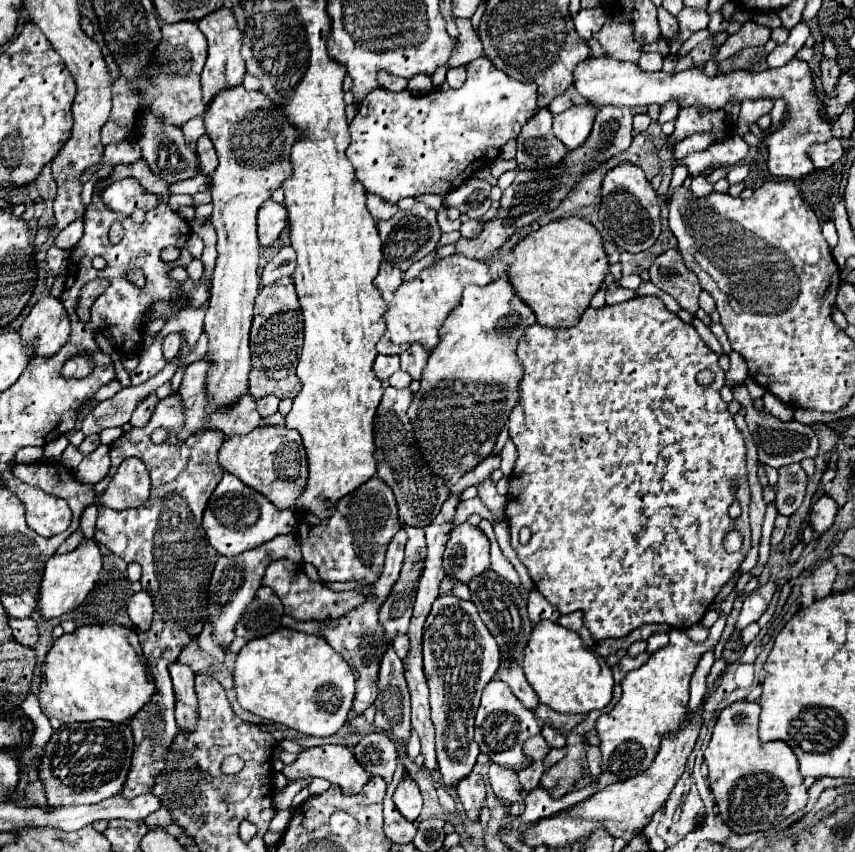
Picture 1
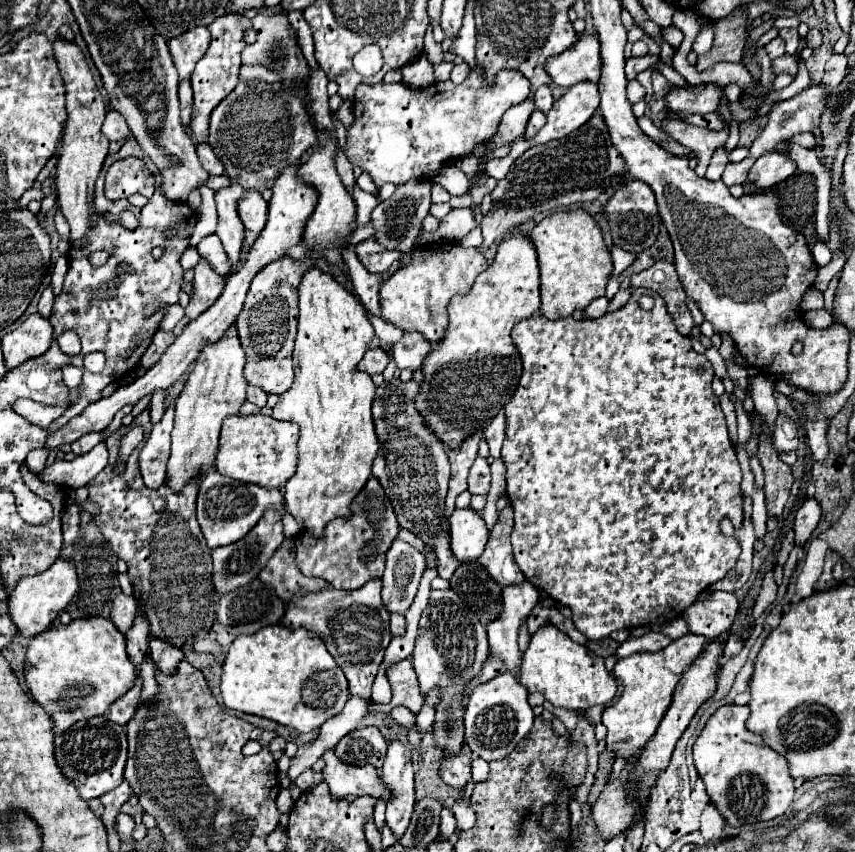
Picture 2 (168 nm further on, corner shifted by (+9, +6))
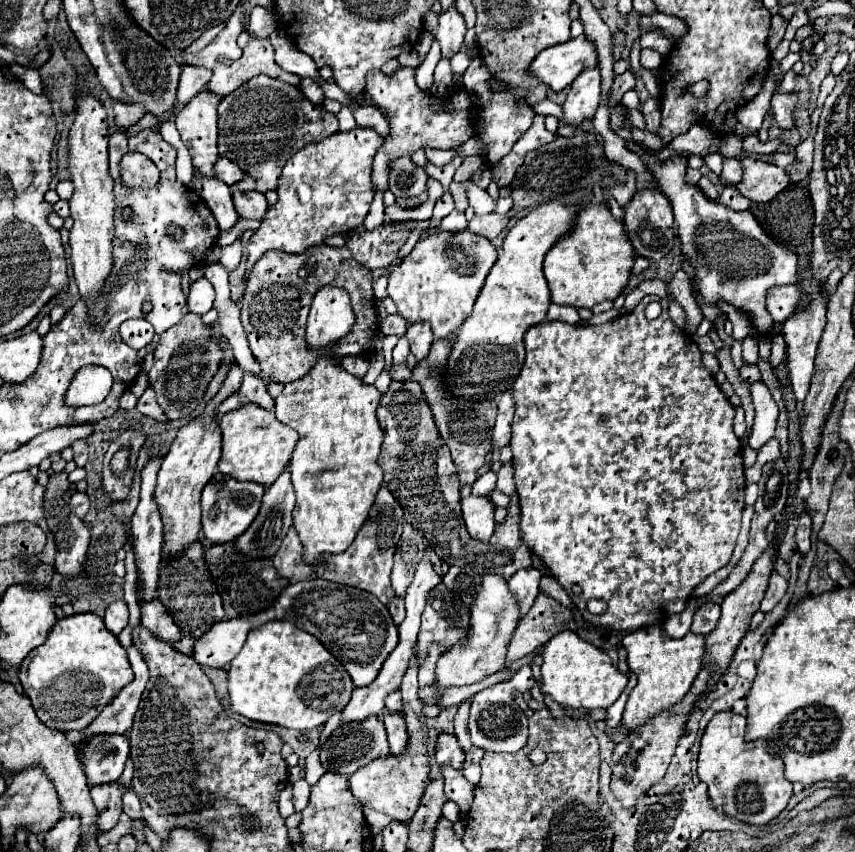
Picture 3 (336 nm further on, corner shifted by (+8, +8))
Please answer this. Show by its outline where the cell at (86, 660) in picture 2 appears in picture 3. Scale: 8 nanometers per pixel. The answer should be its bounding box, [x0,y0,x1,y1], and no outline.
[19,613,133,731]

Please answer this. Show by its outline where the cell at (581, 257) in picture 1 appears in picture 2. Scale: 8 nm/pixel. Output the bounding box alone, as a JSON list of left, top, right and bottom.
[528,209,612,319]

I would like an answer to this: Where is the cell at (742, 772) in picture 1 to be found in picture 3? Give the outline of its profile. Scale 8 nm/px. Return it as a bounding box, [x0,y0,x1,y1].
[697,711,793,825]

